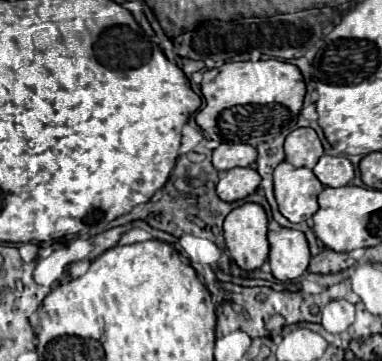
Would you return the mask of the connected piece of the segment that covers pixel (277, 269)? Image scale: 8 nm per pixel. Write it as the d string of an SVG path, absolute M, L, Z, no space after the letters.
M281 229L269 231L269 265L277 281L291 281L301 277L311 261L307 239L301 231Z

